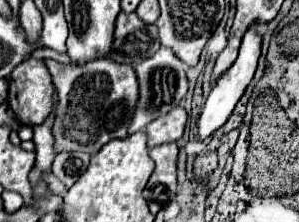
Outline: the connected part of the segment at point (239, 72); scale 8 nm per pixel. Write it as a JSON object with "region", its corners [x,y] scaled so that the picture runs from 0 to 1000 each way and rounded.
{"region":[[[836,126],[823,144],[823,162],[809,171],[809,198],[803,198],[803,243],[789,261],[789,279],[776,288],[776,306],[749,333],[749,351],[729,360],[729,378],[709,396],[709,414],[696,423],[689,459],[682,459],[682,486],[669,505],[669,532],[662,532],[662,631],[689,631],[696,613],[709,613],[729,577],[742,577],[756,559],[756,541],[769,532],[769,514],[783,505],[783,477],[789,459],[809,441],[823,387],[843,369],[849,351],[849,324],[856,324],[856,288],[863,288],[863,261],[870,261],[870,198],[876,198],[876,171],[870,153],[856,144],[856,126]]]}

